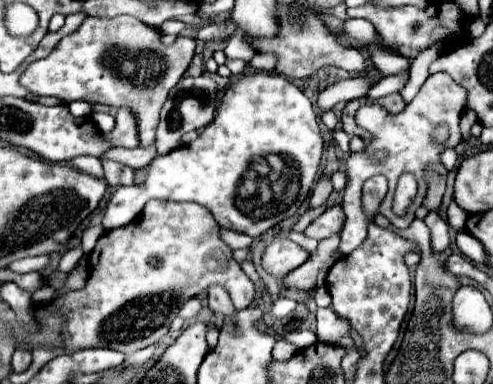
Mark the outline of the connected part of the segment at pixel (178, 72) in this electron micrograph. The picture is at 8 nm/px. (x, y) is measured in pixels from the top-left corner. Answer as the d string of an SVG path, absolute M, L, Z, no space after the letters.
M95 16L95 18L85 18L83 24L73 34L65 36L47 58L29 64L27 70L21 74L19 82L37 96L55 96L65 104L75 100L85 100L89 104L131 108L137 118L137 132L141 146L151 146L155 144L155 130L159 124L161 106L167 100L169 90L179 82L183 72L187 70L193 52L195 52L195 42L191 42L189 36L177 36L173 44L163 44L161 32L157 28L151 28L131 16L115 16L115 18Z

